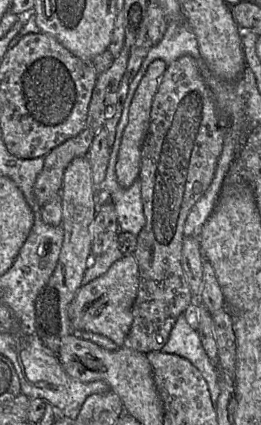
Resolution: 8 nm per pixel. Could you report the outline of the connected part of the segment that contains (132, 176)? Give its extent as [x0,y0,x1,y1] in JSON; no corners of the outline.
[116,60,168,188]

